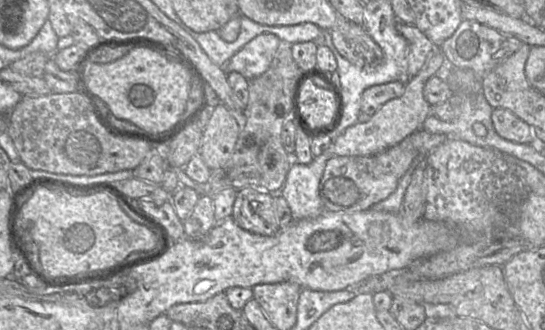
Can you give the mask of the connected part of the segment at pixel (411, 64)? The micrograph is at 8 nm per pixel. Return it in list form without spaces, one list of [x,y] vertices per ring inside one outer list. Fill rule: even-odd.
[[[399,22],[396,29],[408,42],[408,75],[412,78],[437,47],[414,25]]]

